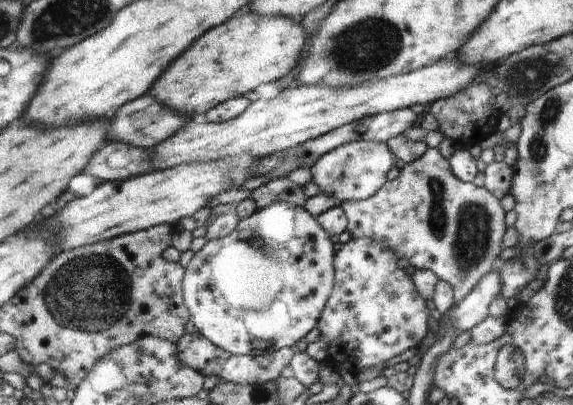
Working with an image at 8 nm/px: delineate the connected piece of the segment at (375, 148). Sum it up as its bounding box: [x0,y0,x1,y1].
[311,140,396,203]

